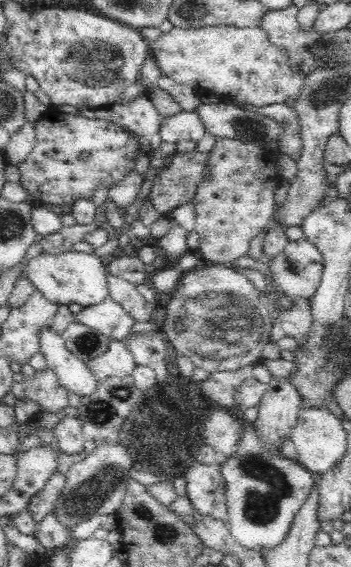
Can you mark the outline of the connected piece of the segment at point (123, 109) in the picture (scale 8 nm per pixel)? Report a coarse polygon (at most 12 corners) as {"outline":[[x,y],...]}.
{"outline":[[147,92],[126,104],[82,107],[78,114],[128,128],[148,140],[163,142],[162,117]]}

